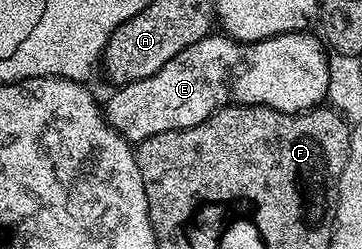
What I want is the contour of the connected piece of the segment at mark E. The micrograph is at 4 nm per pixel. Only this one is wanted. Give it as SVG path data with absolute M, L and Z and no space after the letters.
M311 32L275 34L259 42L215 37L205 37L177 52L177 56L173 56L165 68L153 72L153 76L118 87L107 106L105 102L107 123L122 138L138 144L161 132L193 128L230 102L302 114L305 110L316 109L328 97L329 54L324 43L316 35L315 39Z

